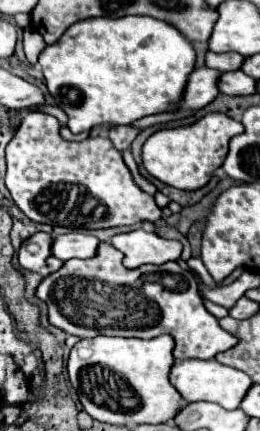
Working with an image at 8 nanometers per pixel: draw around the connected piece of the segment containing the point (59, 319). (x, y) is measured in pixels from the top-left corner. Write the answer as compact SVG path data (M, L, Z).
M101 244L95 258L89 260L67 260L61 270L49 274L37 288L37 296L47 302L49 322L69 334L79 338L95 336L133 336L133 338L155 338L159 334L171 334L175 338L173 356L177 360L197 358L211 360L219 352L233 348L239 338L225 332L217 318L209 314L199 298L199 288L191 272L183 272L177 262L167 262L163 266L141 266L137 270L127 270L123 266L123 254L109 244Z

